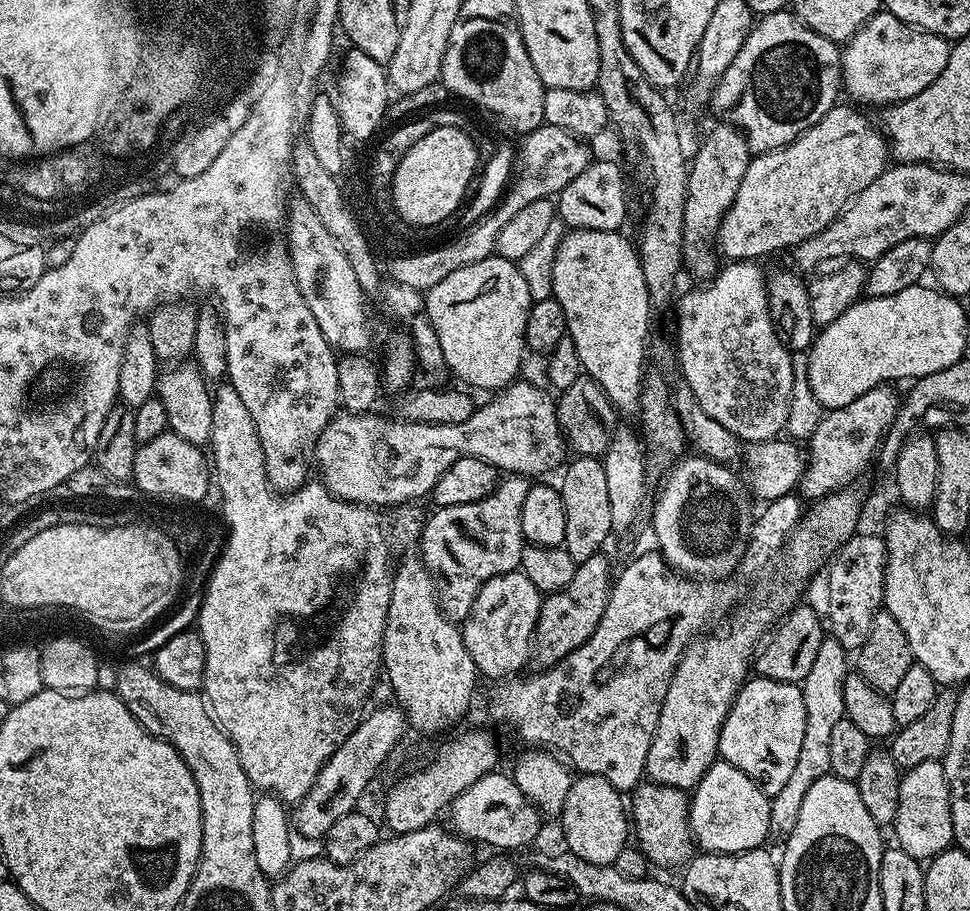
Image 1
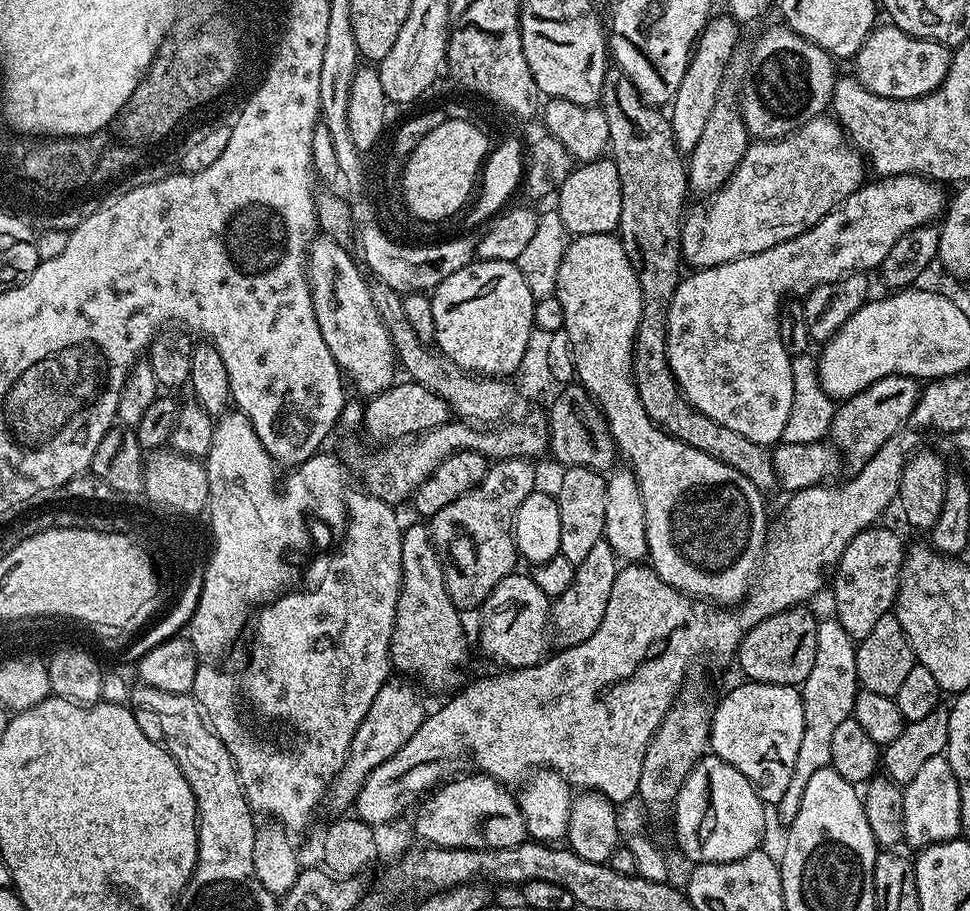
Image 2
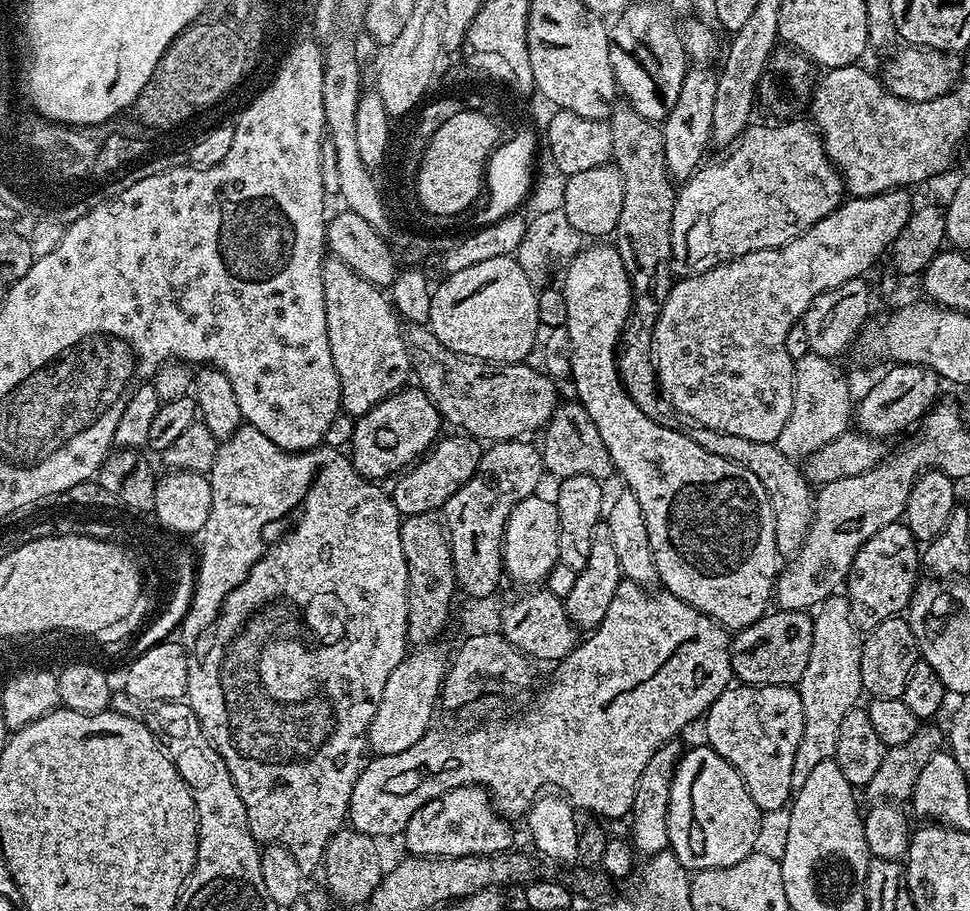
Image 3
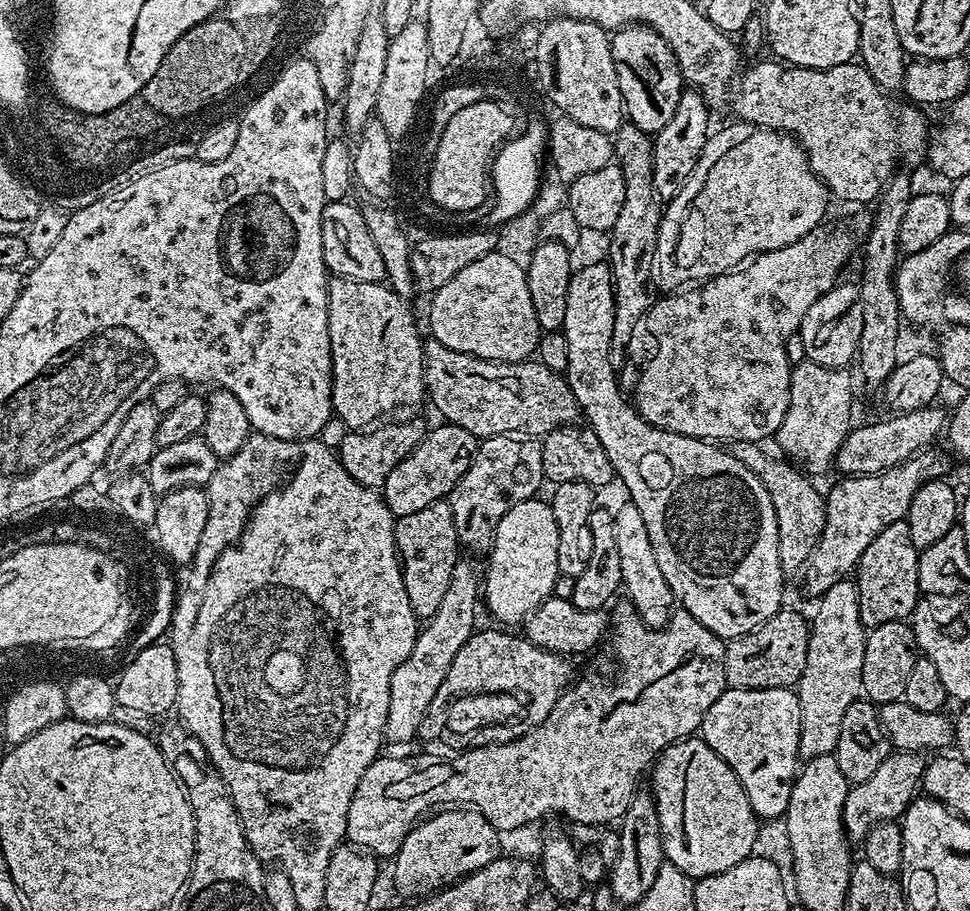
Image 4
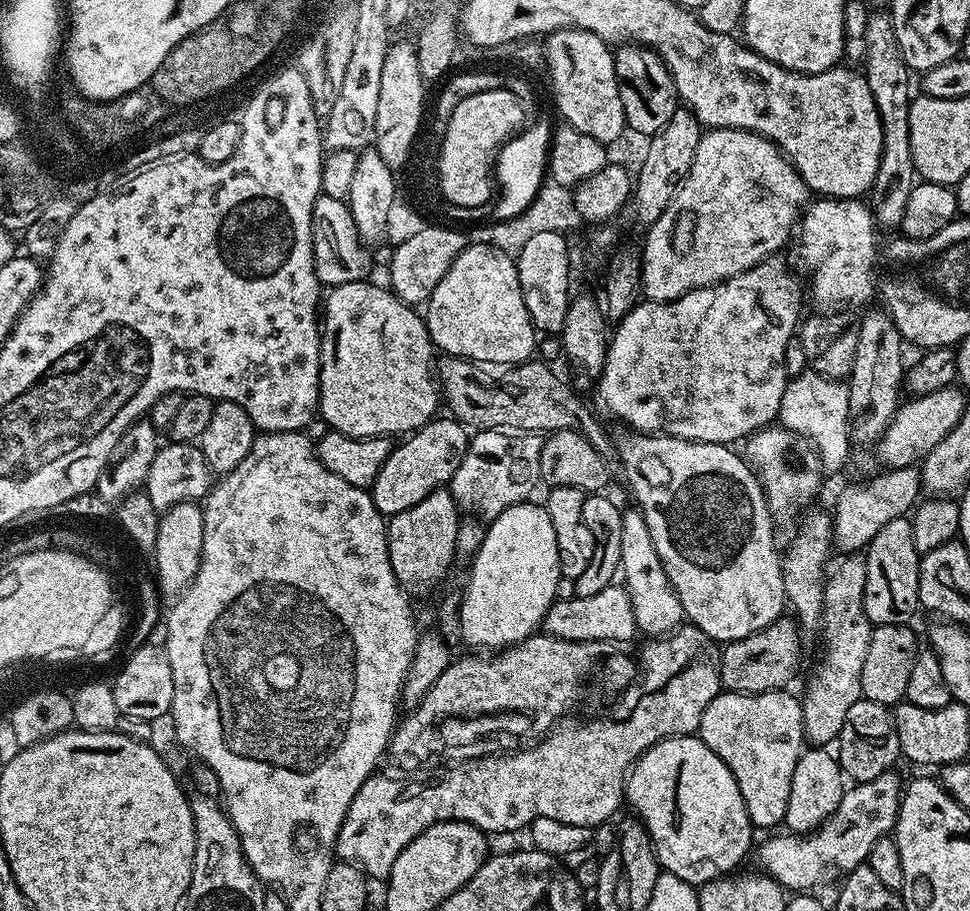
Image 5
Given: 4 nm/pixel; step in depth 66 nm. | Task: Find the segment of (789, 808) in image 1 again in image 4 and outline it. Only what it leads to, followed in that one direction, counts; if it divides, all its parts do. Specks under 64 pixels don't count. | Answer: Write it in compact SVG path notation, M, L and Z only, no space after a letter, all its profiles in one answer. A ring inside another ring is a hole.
M845 578L834 582L834 586L830 586L830 590L822 593L815 604L816 613L810 616L806 670L802 670L802 678L798 685L800 697L798 754L800 760L804 762L835 753L838 746L838 730L842 730L842 718L850 702L861 699L862 696L862 657L866 655L866 629L860 620L860 603L855 579Z

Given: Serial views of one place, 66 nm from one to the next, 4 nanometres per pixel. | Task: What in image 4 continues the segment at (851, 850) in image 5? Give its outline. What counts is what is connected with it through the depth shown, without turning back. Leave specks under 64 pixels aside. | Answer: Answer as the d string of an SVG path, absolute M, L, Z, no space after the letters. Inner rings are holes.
M889 752L887 758L866 778L866 782L849 787L844 803L844 830L852 842L863 841L869 830L887 820L899 821L909 804L917 799L924 779L926 760L919 752Z

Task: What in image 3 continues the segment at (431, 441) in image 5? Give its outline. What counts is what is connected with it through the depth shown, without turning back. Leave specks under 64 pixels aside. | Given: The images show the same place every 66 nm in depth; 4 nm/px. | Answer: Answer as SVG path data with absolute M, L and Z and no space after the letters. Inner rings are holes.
M465 434L454 435L437 439L407 471L395 477L396 485L390 488L390 495L401 517L439 513L444 503L458 494L458 490L462 490L462 486L466 486L466 482L470 482L470 478L476 474L478 462L484 453L481 441Z

